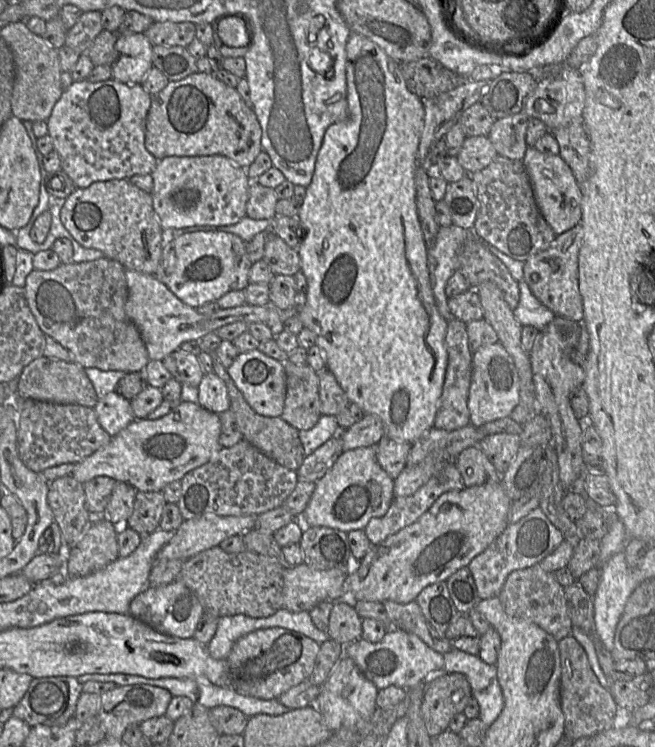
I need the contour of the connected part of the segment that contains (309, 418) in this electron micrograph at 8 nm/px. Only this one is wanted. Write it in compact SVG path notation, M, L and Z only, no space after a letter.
M281 362L286 372L286 397L280 417L297 430L309 430L321 412L319 376L308 364Z

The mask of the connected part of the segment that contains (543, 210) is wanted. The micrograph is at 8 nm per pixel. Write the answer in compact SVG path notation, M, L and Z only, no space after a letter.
M527 147L522 160L528 173L538 209L555 235L560 235L581 222L581 190L568 164L560 155L545 154Z

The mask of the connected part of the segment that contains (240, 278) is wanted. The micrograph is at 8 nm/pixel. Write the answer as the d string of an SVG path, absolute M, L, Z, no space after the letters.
M199 231L183 234L166 243L154 275L184 304L197 308L217 301L226 293L249 285L251 263L247 243L228 232Z

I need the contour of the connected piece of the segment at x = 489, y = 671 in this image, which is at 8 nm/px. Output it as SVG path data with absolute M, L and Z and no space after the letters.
M456 648L443 655L443 671L462 673L466 676L471 686L472 696L480 707L479 719L486 726L491 725L504 708L504 697L497 679L496 665L487 664L478 655Z

